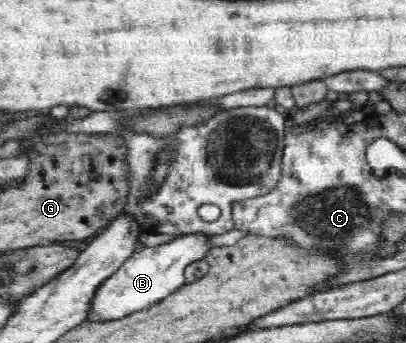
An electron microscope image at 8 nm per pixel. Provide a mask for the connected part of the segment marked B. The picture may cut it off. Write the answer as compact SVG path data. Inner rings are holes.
M193 233L176 237L162 246L139 249L120 266L118 271L108 276L98 286L84 321L102 322L121 319L133 312L150 308L170 294L176 293L176 290L186 284L184 270L192 265L192 262L205 260L214 250L210 245L212 237L213 235L205 233Z

